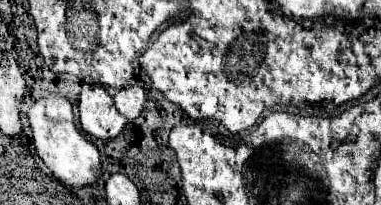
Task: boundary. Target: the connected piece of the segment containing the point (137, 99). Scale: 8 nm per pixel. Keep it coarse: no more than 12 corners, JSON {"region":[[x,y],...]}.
{"region":[[125,86],[113,96],[117,110],[129,120],[143,112],[147,92]]}

